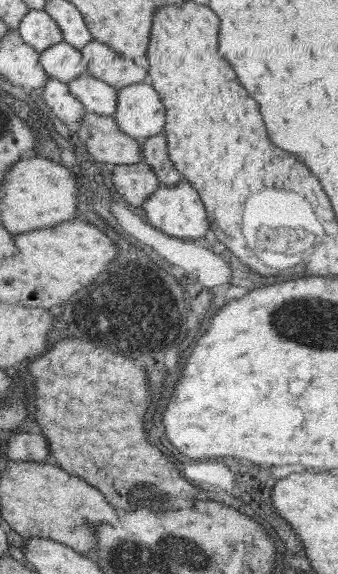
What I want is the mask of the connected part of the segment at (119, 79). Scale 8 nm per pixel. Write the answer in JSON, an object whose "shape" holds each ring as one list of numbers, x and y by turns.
{"shape":[[91,39,82,49,79,49,79,52,81,53,81,61,86,65,86,72,99,81,110,85,110,88,116,91,128,85,140,84,143,77,147,76,146,69,139,67,134,62,123,60,113,49,94,39]]}

